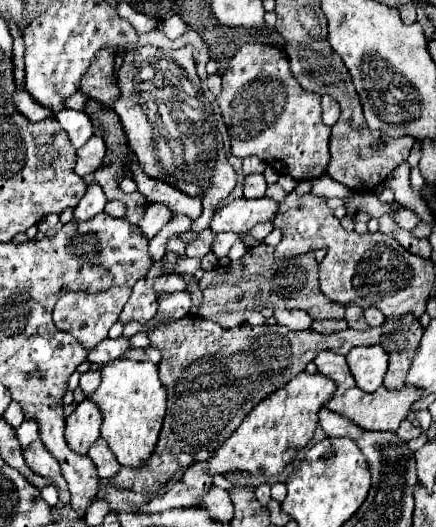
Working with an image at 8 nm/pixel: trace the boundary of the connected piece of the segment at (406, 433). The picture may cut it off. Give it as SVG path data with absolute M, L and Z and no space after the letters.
M404 420L404 422L400 424L400 428L398 428L396 434L398 434L402 440L410 442L412 438L418 438L418 436L420 436L420 428L416 428L410 420Z

